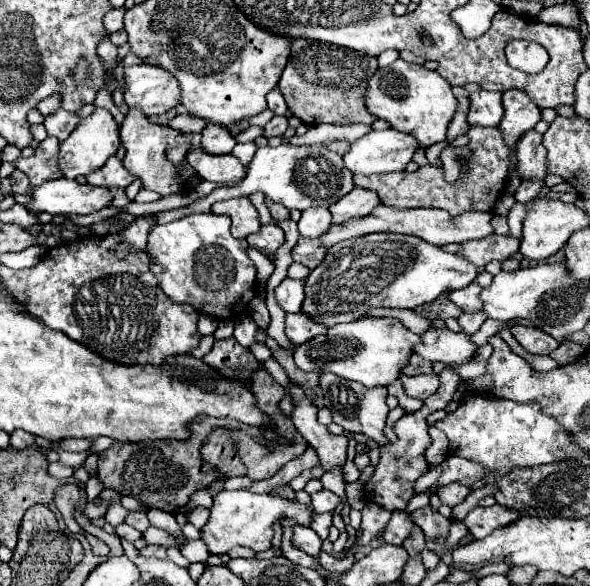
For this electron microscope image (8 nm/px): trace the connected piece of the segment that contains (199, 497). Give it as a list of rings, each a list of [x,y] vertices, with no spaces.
[[[200,489],[196,491],[190,498],[190,501],[184,507],[176,507],[174,509],[174,515],[178,515],[180,511],[190,511],[197,506],[203,506],[210,509],[213,505],[213,497],[210,495],[207,489]]]

